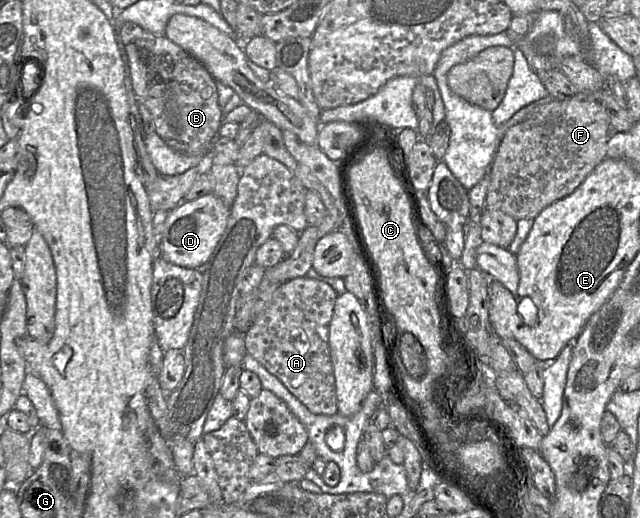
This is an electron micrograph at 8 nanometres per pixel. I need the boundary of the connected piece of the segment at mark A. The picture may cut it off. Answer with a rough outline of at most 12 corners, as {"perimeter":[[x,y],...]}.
{"perimeter":[[291,279],[244,334],[246,352],[316,415],[337,413],[337,297]]}

